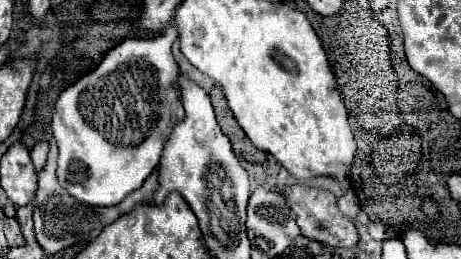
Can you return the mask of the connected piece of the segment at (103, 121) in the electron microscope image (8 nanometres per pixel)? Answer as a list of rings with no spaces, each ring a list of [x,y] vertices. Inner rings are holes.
[[[169,26],[165,34],[157,36],[157,38],[133,38],[133,40],[123,40],[121,44],[117,44],[115,48],[111,48],[103,60],[99,62],[97,68],[93,68],[89,74],[85,74],[81,80],[77,80],[73,86],[69,86],[67,90],[61,92],[57,104],[55,104],[55,112],[53,112],[53,122],[51,122],[51,128],[53,128],[53,136],[57,140],[57,146],[59,146],[59,168],[57,168],[57,178],[59,178],[59,184],[79,202],[85,202],[85,204],[91,204],[91,206],[115,206],[119,204],[129,192],[141,188],[141,184],[145,182],[145,178],[157,168],[159,164],[159,158],[161,158],[161,152],[163,152],[163,144],[167,142],[167,136],[171,136],[175,124],[179,120],[183,120],[183,106],[181,106],[181,100],[179,100],[179,66],[177,62],[173,60],[173,54],[171,54],[171,44],[173,40],[177,38],[177,28],[175,26]]]

